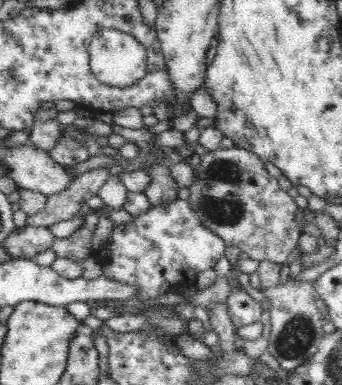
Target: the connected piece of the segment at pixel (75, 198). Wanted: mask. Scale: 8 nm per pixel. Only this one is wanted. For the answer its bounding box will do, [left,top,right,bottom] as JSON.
[27,167,109,228]

